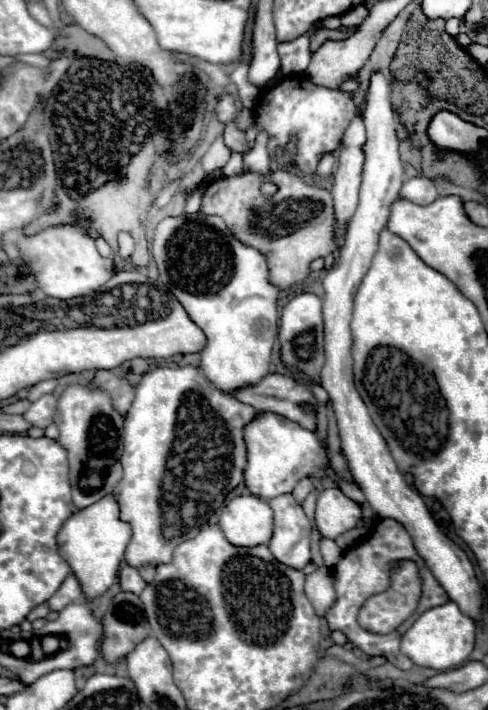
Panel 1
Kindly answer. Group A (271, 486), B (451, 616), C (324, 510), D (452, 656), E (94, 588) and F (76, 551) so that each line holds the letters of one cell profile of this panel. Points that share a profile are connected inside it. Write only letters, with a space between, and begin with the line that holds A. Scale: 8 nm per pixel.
A
B D
C
E F

